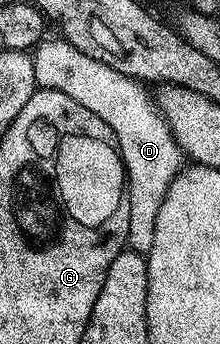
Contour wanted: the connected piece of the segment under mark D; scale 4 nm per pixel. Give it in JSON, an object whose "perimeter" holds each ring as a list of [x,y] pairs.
{"perimeter":[[[55,35],[51,41],[39,41],[32,50],[32,56],[34,84],[37,88],[60,91],[76,99],[80,107],[88,107],[92,115],[104,119],[122,157],[122,166],[126,169],[126,244],[133,252],[149,254],[160,203],[164,201],[168,187],[184,165],[184,154],[174,141],[166,121],[152,102],[151,96],[149,99],[135,78],[125,77],[120,71],[92,59],[92,55],[80,51],[71,41],[61,36]]]}

